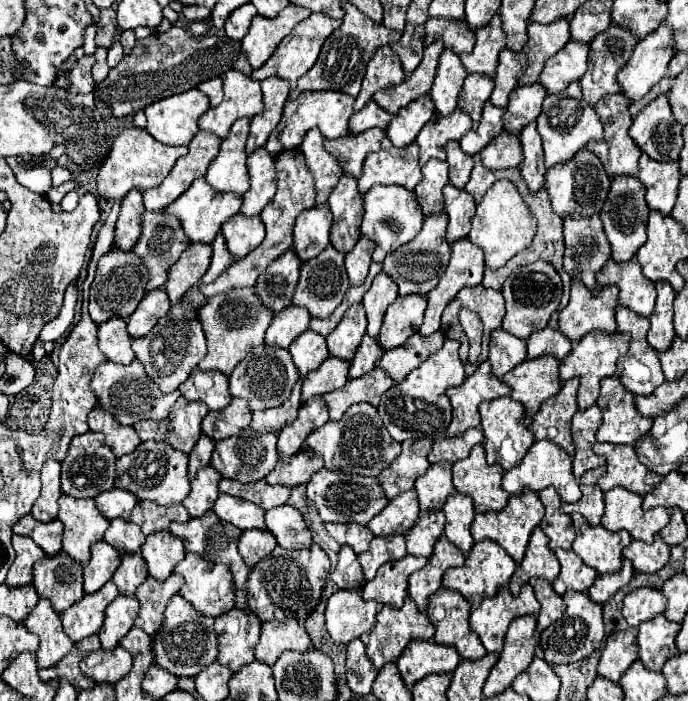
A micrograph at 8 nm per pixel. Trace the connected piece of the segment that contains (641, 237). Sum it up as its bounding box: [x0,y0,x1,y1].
[600,175,648,263]

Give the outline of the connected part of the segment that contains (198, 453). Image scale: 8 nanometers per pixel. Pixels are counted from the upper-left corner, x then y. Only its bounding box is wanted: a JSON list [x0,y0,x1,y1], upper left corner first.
[188,435,214,479]

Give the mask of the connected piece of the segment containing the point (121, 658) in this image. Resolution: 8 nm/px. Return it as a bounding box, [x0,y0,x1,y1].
[80,647,132,685]

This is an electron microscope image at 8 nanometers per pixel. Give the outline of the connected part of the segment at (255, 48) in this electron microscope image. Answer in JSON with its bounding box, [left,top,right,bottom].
[242,5,310,69]

